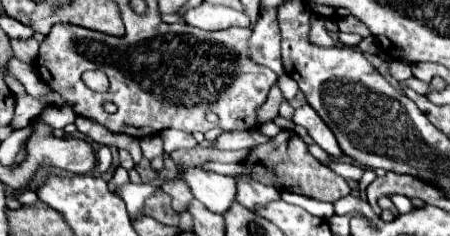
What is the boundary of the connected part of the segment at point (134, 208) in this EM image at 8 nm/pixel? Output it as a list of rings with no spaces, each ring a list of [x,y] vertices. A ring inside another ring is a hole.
[[[126,183],[120,185],[116,189],[116,193],[122,197],[122,201],[128,207],[128,213],[132,219],[140,219],[142,217],[142,207],[144,207],[144,199],[150,197],[158,187],[154,185],[138,185],[138,183]]]

